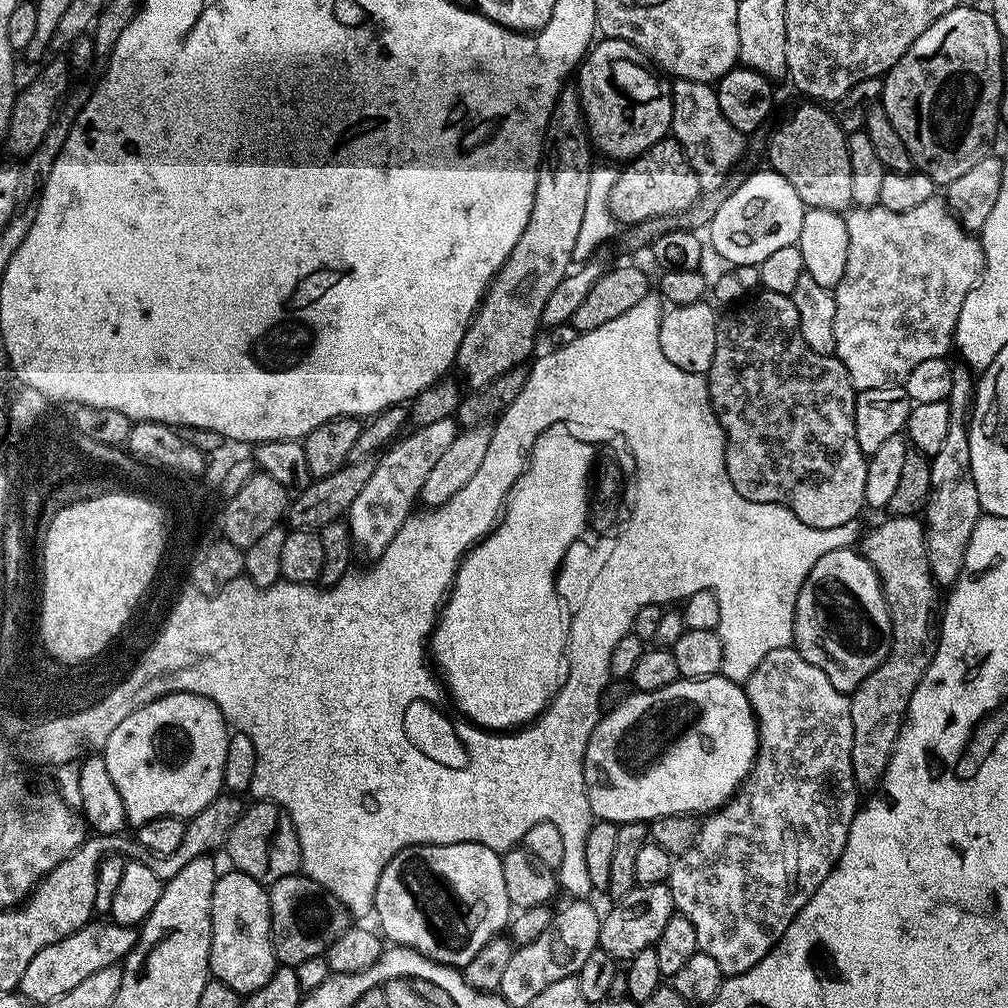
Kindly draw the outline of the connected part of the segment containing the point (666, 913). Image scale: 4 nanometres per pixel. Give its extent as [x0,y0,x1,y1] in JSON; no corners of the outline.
[598,883,674,962]

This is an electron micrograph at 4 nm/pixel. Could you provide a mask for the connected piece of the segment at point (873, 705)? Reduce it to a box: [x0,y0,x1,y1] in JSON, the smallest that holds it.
[850,516,938,789]

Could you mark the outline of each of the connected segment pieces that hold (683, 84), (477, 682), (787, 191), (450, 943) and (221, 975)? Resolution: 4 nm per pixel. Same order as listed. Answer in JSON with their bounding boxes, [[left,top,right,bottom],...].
[[671,80,745,181],[428,504,572,732],[706,170,806,266],[374,842,514,970],[208,870,278,994]]

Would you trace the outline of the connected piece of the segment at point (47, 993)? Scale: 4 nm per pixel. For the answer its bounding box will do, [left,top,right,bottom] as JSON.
[19,918,137,1006]

